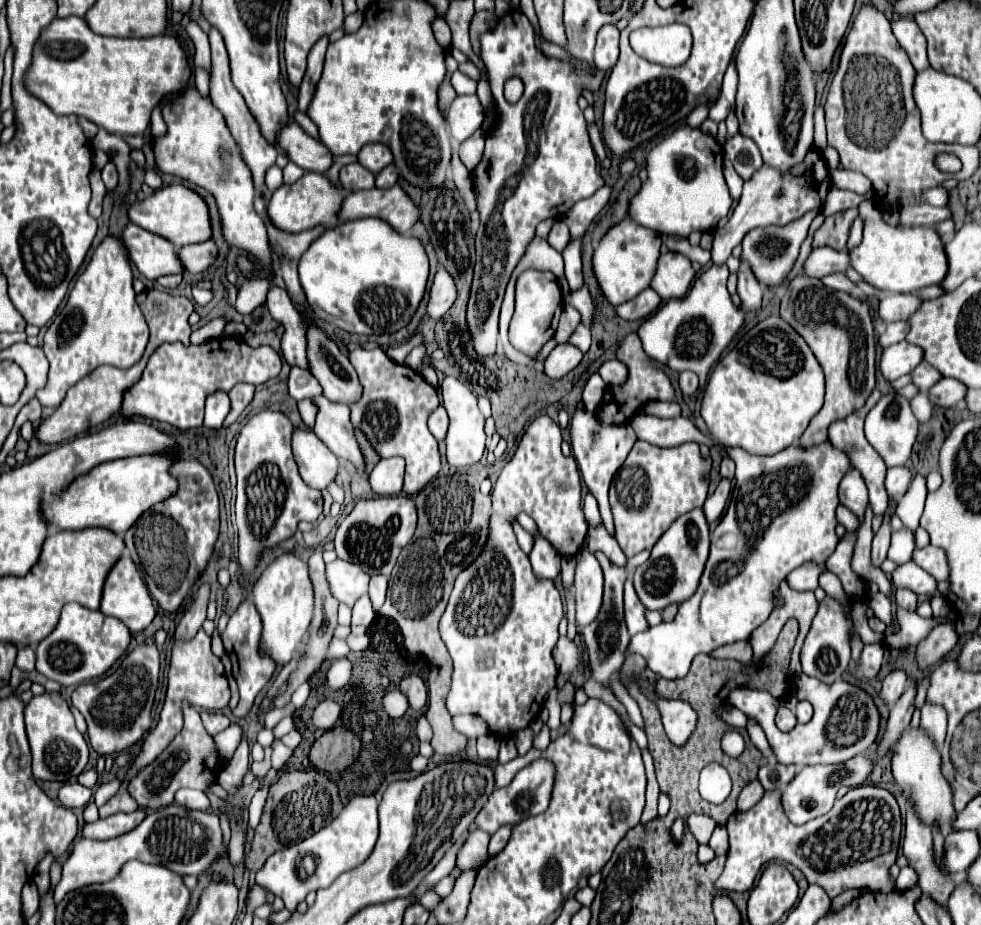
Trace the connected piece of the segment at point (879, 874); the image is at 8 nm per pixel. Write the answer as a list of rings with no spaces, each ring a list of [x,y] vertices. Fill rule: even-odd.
[[[863,785],[849,789],[841,799],[835,801],[833,809],[817,819],[811,819],[807,825],[793,825],[785,817],[785,809],[781,803],[781,791],[765,791],[759,803],[755,803],[749,811],[737,811],[727,821],[729,831],[729,853],[723,875],[715,883],[717,893],[745,893],[753,887],[755,877],[759,873],[759,867],[767,861],[789,861],[797,869],[803,871],[809,883],[821,885],[825,893],[833,899],[841,895],[847,889],[867,889],[867,891],[881,891],[881,893],[893,893],[895,881],[889,875],[889,869],[895,865],[899,855],[899,841],[901,841],[901,815],[899,805],[895,797],[881,787]]]

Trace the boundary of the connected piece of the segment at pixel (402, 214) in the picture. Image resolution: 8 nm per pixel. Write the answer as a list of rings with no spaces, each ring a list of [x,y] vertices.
[[[393,185],[391,189],[375,187],[345,197],[339,219],[349,221],[363,217],[379,217],[401,235],[409,235],[411,227],[421,219],[421,211],[401,185]]]

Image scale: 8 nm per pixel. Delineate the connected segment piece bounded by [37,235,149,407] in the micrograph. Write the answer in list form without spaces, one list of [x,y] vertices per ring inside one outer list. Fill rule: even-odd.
[[[107,235],[95,249],[89,265],[79,275],[61,315],[55,315],[45,337],[43,351],[51,363],[47,385],[37,391],[43,407],[57,407],[69,387],[91,373],[97,365],[129,369],[145,351],[149,337],[147,323],[135,303],[133,269],[127,245],[121,237]]]

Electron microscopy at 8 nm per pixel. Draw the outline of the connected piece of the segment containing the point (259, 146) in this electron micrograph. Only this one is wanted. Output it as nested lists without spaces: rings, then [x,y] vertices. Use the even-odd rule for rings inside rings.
[[[211,29],[211,31],[209,31],[209,41],[211,41],[211,61],[213,61],[213,71],[211,71],[211,101],[213,101],[213,105],[223,113],[223,117],[225,117],[225,123],[227,123],[227,127],[229,127],[229,131],[231,131],[231,135],[233,135],[239,151],[241,151],[241,157],[243,157],[245,165],[249,167],[249,171],[251,171],[251,175],[253,175],[255,191],[257,191],[265,201],[269,201],[271,193],[269,193],[269,189],[267,189],[267,185],[265,185],[265,173],[267,173],[269,167],[275,165],[277,149],[275,149],[275,153],[269,149],[269,147],[273,147],[273,145],[269,145],[269,143],[261,137],[257,121],[255,121],[253,115],[249,113],[249,109],[247,109],[241,93],[237,93],[237,89],[235,89],[233,83],[231,83],[231,77],[229,77],[229,59],[227,59],[225,43],[221,41],[221,33],[217,33],[217,29]]]

